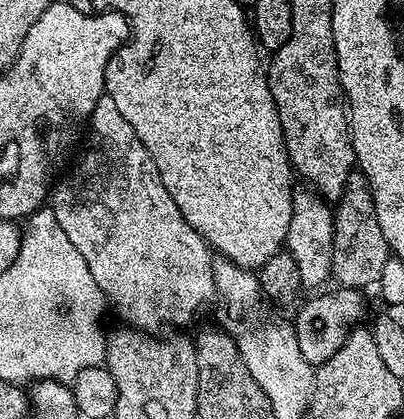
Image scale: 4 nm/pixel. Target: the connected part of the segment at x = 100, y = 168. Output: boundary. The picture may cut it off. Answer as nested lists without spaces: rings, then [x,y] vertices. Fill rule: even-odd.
[[[103,95],[100,102],[96,102],[96,106],[92,110],[88,121],[88,133],[90,132],[90,145],[86,148],[86,153],[82,156],[82,161],[78,164],[78,169],[71,174],[67,180],[62,180],[53,185],[52,191],[48,196],[48,207],[53,212],[56,221],[60,224],[64,234],[68,234],[68,242],[72,242],[72,246],[76,246],[76,250],[80,250],[84,262],[88,262],[88,270],[92,270],[92,278],[96,278],[96,286],[100,286],[100,290],[106,295],[107,301],[123,316],[125,323],[131,328],[136,328],[140,332],[147,334],[161,333],[161,328],[165,324],[171,324],[174,330],[182,330],[185,324],[190,324],[198,316],[198,311],[205,306],[211,299],[215,299],[214,290],[214,261],[211,249],[205,240],[202,239],[196,230],[192,230],[192,226],[188,226],[188,222],[184,222],[184,218],[180,214],[180,210],[176,206],[176,202],[172,202],[172,194],[168,194],[168,190],[164,186],[164,182],[160,182],[160,174],[156,170],[156,162],[148,154],[148,150],[144,146],[144,142],[140,142],[136,138],[136,130],[132,130],[132,126],[124,119],[124,114],[120,114],[120,110],[116,107],[116,102],[112,102],[112,98]]]

